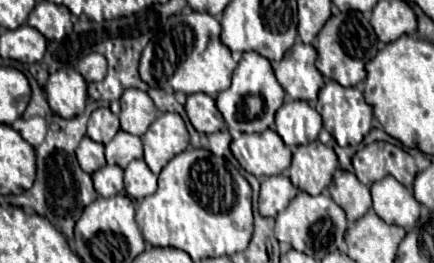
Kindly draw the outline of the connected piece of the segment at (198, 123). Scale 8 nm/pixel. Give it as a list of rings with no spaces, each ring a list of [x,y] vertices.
[[[208,94],[188,96],[184,108],[186,108],[188,120],[198,132],[210,134],[210,132],[218,132],[224,128],[224,118],[220,110],[214,108],[214,98],[210,98]]]

